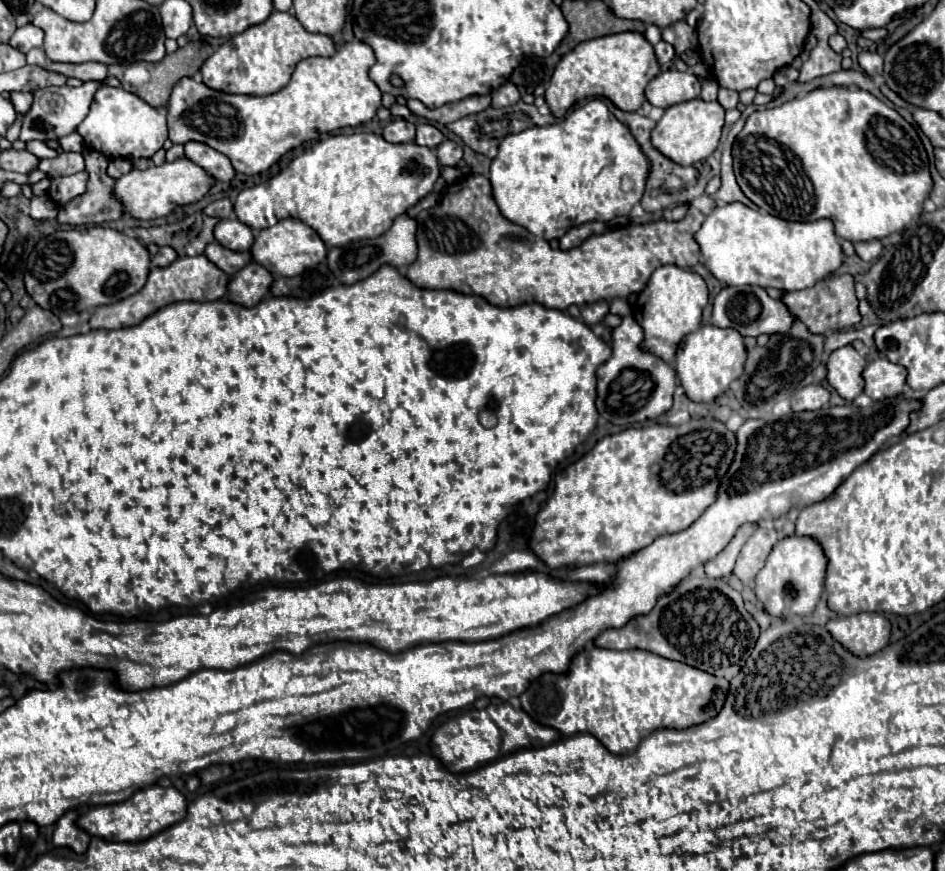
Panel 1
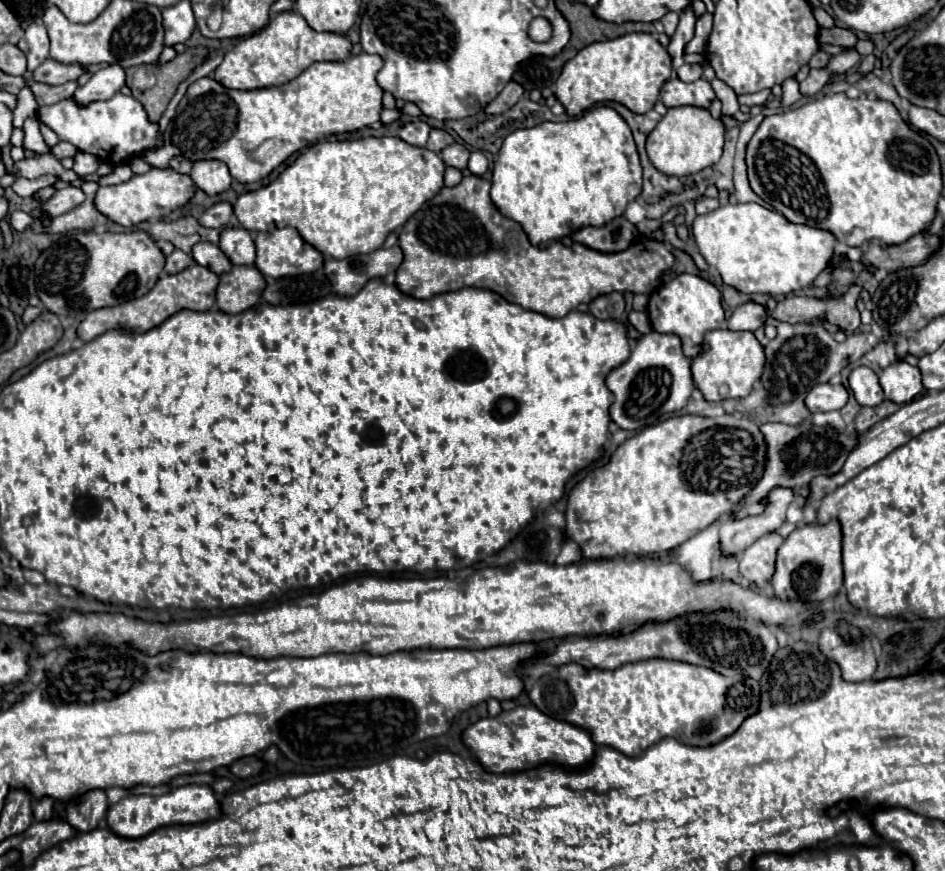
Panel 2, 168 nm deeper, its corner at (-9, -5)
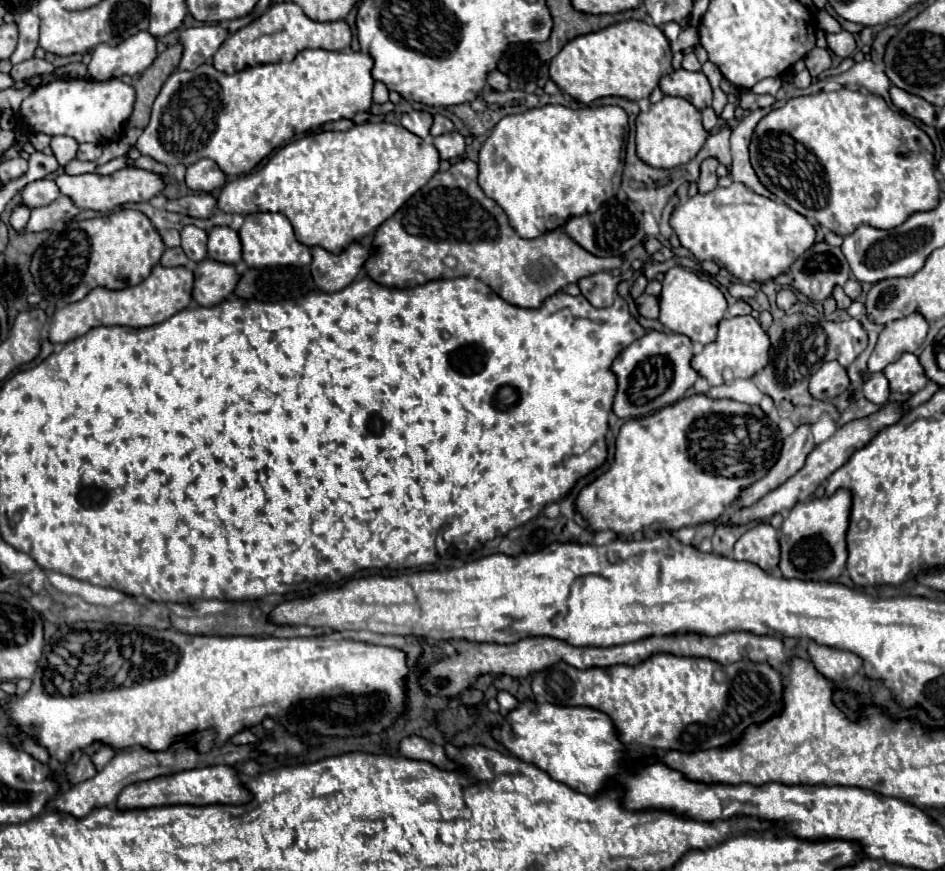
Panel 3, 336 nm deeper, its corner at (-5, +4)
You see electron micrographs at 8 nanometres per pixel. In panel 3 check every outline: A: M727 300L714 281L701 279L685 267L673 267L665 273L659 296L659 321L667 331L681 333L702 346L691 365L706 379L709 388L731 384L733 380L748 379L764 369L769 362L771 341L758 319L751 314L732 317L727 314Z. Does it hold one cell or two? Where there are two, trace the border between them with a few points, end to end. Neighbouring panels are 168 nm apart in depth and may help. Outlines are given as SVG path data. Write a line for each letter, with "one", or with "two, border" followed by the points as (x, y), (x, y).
A: two, border (727, 314), (717, 324), (715, 338), (702, 346)

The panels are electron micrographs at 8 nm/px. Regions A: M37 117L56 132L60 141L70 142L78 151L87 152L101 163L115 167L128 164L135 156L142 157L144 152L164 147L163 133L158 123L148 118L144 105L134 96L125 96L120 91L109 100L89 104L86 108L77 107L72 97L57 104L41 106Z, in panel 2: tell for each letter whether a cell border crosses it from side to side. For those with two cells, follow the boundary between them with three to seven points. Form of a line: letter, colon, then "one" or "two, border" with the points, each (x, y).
A: one

